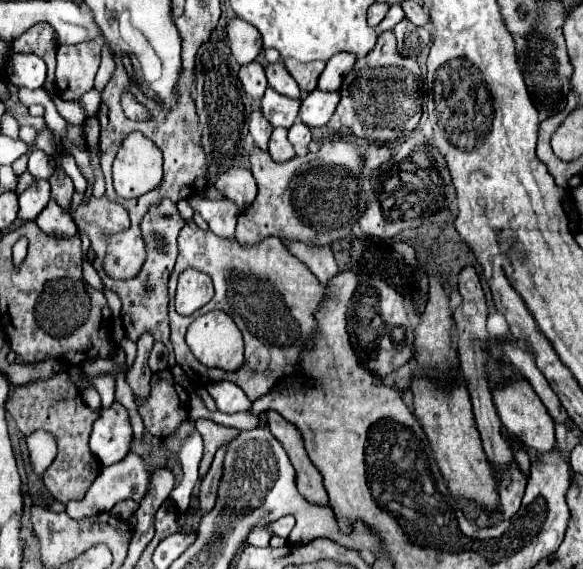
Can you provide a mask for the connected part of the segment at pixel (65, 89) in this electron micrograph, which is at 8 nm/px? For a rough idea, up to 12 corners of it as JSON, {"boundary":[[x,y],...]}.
{"boundary":[[96,41],[56,51],[58,95],[78,101],[94,86]]}

